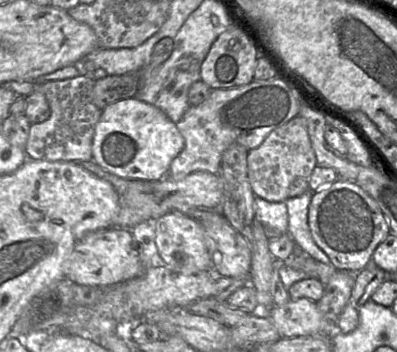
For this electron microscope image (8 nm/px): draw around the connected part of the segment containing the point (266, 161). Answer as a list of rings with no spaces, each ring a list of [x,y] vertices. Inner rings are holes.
[[[298,115],[274,129],[247,157],[248,178],[254,194],[270,202],[286,202],[291,183],[296,178],[309,179],[317,165],[306,122]]]

